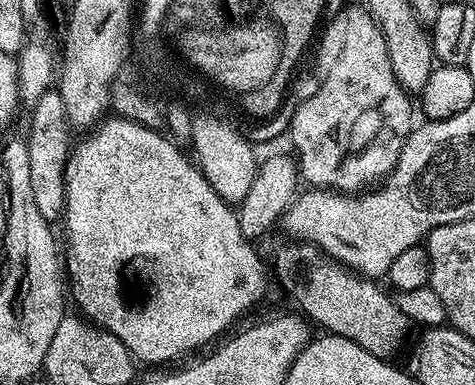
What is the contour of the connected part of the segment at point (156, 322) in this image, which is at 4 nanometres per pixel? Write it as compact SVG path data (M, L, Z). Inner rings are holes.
M117 115L111 116L109 119L103 120L97 127L91 128L90 133L82 142L75 144L70 151L70 158L66 164L66 208L64 210L64 222L66 221L66 241L64 237L64 277L68 282L68 293L74 301L79 305L81 316L89 319L94 325L106 329L111 332L112 335L120 339L121 343L124 343L124 347L128 349L132 357L137 359L139 362L142 361L174 361L177 357L182 357L185 353L190 353L193 349L198 349L201 345L209 343L213 337L221 338L226 328L237 319L241 313L246 313L262 296L266 293L266 269L268 273L268 265L262 262L260 254L254 250L255 246L251 242L246 240L246 236L240 231L240 223L238 222L237 212L228 204L224 199L220 199L220 195L216 195L216 191L212 191L212 187L208 183L208 179L204 179L202 170L198 168L197 164L189 156L185 157L176 146L173 145L175 142L171 140L169 136L163 135L161 132L156 130L150 130L146 126L141 126L138 122L129 121L128 118L120 117Z

